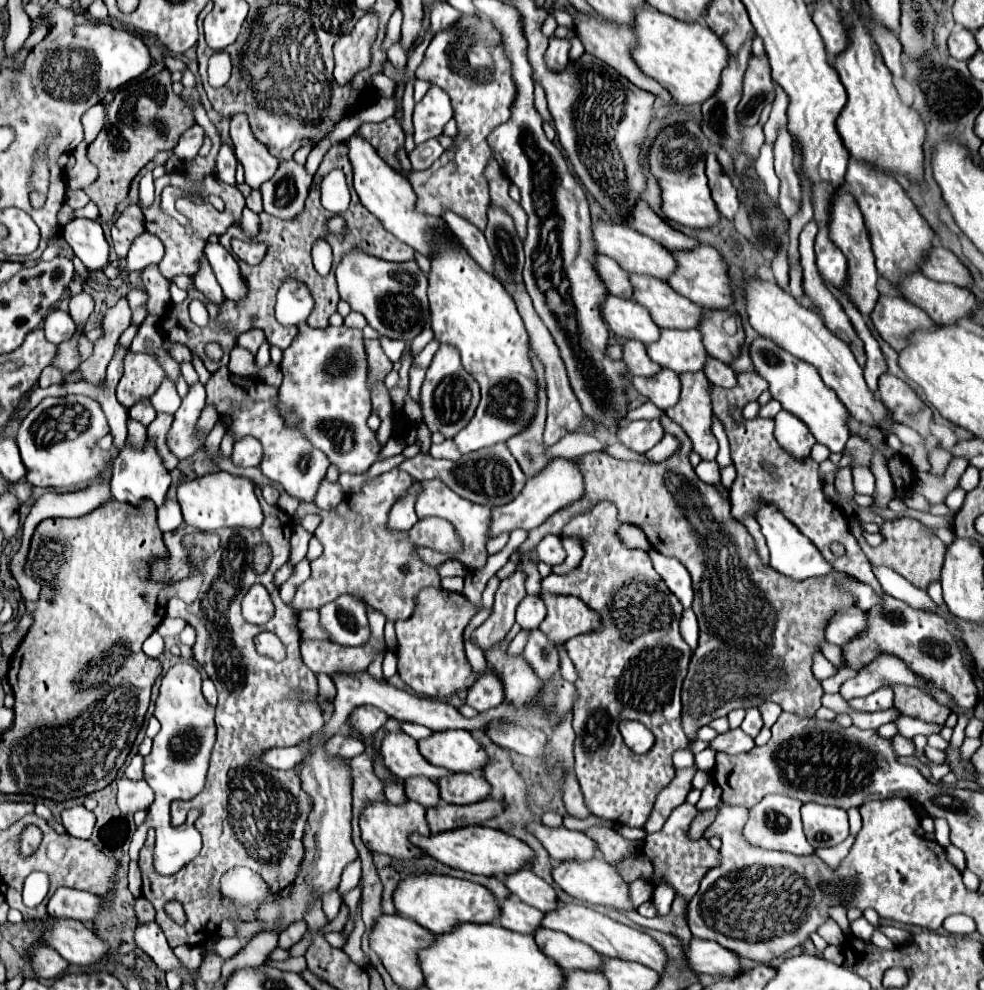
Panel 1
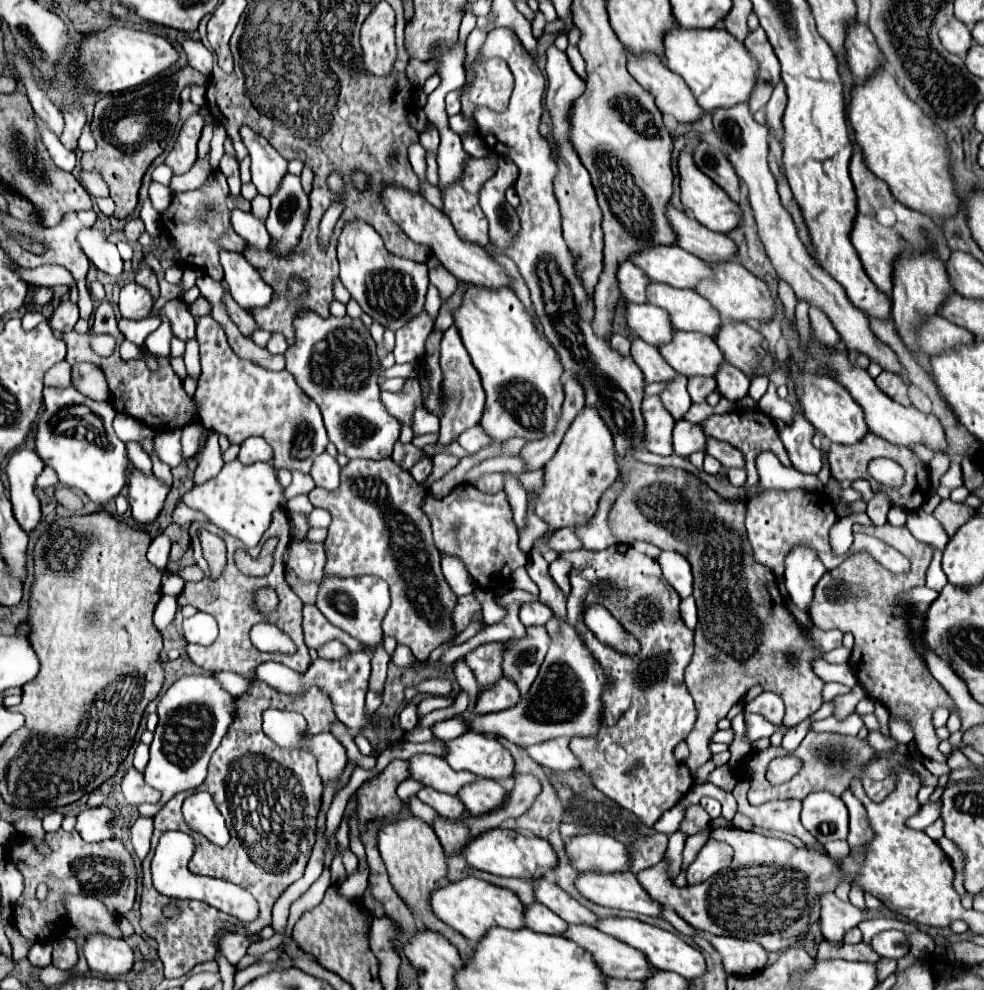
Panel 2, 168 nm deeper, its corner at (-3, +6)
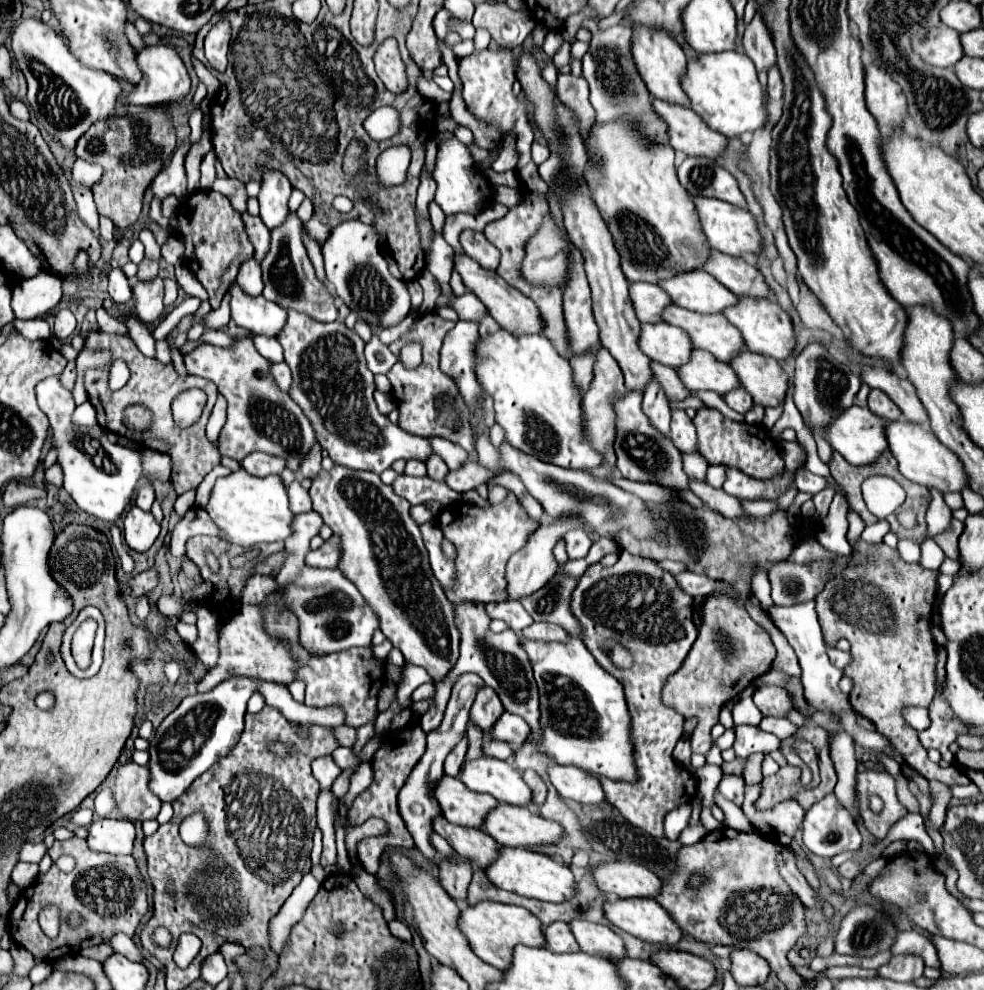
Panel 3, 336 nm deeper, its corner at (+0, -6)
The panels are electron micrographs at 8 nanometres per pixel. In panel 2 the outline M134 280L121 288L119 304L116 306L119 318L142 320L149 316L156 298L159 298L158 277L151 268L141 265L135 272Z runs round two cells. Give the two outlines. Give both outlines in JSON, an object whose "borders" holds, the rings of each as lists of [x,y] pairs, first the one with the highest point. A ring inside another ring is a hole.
{"borders":[[[[141,265],[140,268],[135,272],[135,282],[149,289],[153,298],[159,298],[159,284],[158,277],[155,271],[151,270],[146,265]]],[[[131,281],[120,291],[119,304],[116,306],[119,318],[142,320],[151,313],[155,300],[156,298],[153,298],[149,289]]]]}

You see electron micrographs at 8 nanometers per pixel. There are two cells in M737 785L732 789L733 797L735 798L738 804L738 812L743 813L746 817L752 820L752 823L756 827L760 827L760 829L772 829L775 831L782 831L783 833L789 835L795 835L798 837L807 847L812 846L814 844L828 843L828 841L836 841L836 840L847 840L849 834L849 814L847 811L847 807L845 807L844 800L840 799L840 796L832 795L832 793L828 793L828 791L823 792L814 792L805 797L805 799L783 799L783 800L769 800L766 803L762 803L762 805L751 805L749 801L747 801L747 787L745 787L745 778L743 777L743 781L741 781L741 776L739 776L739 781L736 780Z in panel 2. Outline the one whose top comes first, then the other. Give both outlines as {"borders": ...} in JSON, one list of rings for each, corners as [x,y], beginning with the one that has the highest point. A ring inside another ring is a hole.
{"borders":[[[[739,776],[739,781],[736,780],[736,783],[732,794],[738,804],[738,812],[750,818],[756,827],[795,835],[807,847],[818,843],[817,839],[801,824],[802,800],[796,798],[769,800],[762,805],[754,806],[747,801],[745,778],[743,777],[741,781],[741,776]]],[[[828,791],[814,792],[802,800],[801,824],[819,843],[847,840],[849,814],[844,800]]]]}

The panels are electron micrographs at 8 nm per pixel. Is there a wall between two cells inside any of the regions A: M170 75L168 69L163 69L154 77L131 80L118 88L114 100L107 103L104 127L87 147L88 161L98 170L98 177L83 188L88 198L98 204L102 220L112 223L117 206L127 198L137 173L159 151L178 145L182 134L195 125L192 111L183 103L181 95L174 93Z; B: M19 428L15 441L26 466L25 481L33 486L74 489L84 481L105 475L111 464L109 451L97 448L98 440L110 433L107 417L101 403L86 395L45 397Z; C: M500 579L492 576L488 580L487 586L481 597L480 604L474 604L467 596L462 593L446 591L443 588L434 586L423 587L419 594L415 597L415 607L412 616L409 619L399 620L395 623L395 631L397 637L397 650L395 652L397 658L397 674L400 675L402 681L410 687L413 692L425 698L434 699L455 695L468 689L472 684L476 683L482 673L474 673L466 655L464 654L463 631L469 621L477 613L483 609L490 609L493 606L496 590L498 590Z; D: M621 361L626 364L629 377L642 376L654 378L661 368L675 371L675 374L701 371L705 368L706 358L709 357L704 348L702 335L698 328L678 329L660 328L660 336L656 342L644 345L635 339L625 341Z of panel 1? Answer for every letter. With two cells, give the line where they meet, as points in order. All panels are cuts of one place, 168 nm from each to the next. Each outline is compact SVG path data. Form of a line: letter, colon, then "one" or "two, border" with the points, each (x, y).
A: one
B: one
C: one
D: two, border (645, 345), (649, 358), (661, 367)

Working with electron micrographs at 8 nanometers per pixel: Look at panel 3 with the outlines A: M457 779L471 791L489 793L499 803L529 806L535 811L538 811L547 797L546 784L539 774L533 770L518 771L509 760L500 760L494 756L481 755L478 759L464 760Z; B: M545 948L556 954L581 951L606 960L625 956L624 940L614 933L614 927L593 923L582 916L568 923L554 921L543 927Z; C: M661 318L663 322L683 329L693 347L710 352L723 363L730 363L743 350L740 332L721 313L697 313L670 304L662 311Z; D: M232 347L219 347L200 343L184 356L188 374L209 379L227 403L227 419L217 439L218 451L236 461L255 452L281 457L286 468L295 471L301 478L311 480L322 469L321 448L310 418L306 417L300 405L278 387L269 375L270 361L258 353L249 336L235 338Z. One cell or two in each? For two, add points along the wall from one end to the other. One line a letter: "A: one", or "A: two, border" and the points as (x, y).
A: two, border (523, 772), (521, 778), (530, 790), (530, 806)
B: two, border (568, 923), (570, 932), (581, 949)
C: one
D: two, border (318, 447), (315, 446), (304, 457), (299, 464), (298, 473)

